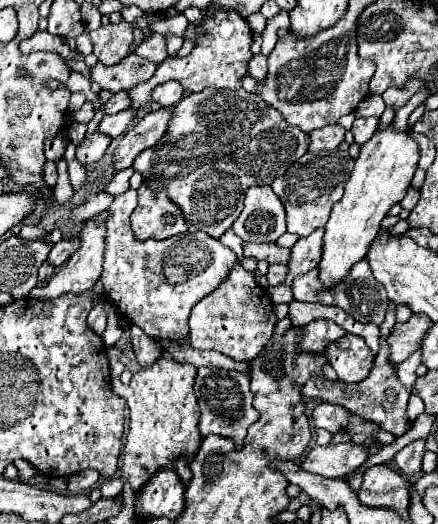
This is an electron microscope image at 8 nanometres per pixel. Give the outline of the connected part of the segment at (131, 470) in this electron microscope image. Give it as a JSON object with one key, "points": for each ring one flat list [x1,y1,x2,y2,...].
{"points":[[162,352,158,362,148,368,140,368,130,384,110,382,112,390,128,402,130,408,130,430,124,446,122,482,128,482,138,492,158,468,172,468,172,460,186,456,188,460,196,454,202,436,198,432,198,402,194,394,196,368,180,364]]}

